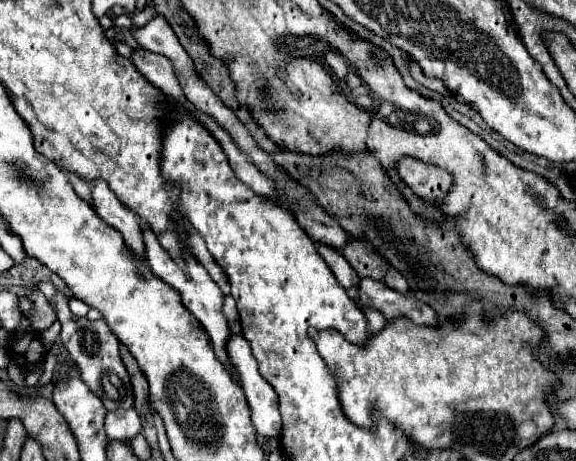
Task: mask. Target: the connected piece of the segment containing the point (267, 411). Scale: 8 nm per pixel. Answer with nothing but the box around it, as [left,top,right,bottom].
[227,336,281,428]

